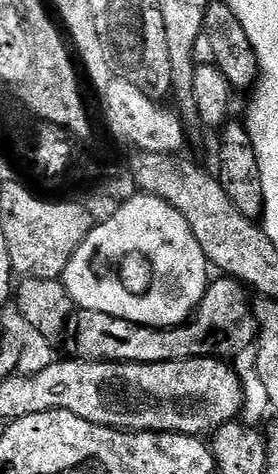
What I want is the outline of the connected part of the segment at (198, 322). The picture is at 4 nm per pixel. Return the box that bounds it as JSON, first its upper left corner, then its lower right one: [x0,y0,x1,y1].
[75,276,257,364]

